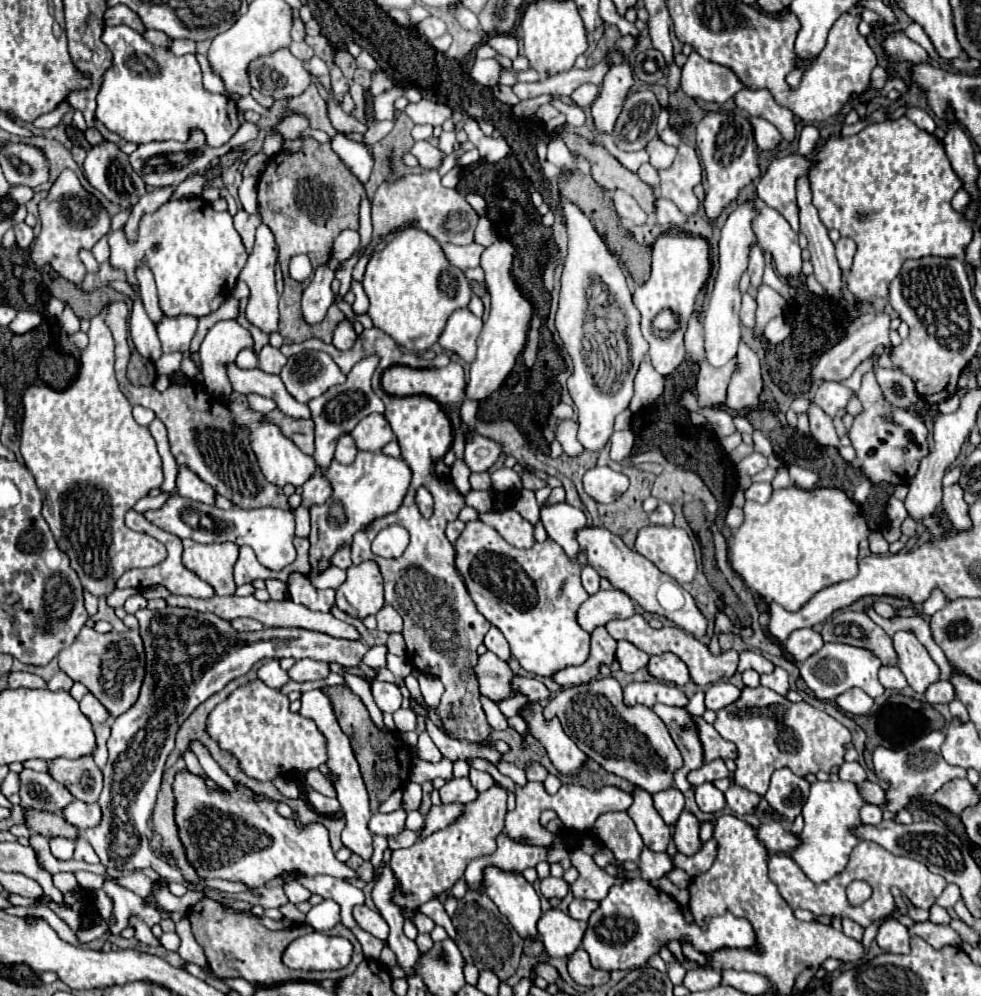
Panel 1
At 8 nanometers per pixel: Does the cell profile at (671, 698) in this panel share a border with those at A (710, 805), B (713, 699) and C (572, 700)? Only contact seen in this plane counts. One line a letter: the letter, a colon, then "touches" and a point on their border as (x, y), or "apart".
A: apart
B: apart
C: touches (632, 705)

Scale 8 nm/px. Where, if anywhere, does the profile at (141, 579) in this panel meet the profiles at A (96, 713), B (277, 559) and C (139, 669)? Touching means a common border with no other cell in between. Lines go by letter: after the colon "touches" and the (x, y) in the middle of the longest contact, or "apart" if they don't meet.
A: apart
B: touches (160, 527)
C: apart

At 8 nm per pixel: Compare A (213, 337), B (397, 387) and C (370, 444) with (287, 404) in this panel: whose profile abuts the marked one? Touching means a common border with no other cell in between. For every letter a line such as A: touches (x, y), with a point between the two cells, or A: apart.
A: touches (227, 374)
B: apart
C: apart

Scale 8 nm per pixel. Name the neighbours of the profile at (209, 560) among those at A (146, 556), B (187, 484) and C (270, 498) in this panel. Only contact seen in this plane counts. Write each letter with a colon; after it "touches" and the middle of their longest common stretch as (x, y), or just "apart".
A: apart
B: apart
C: apart

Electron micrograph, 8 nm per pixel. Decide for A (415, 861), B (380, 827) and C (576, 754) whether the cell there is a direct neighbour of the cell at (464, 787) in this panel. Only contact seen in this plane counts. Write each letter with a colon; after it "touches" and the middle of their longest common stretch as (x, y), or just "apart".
A: touches (474, 799)
B: apart
C: apart

